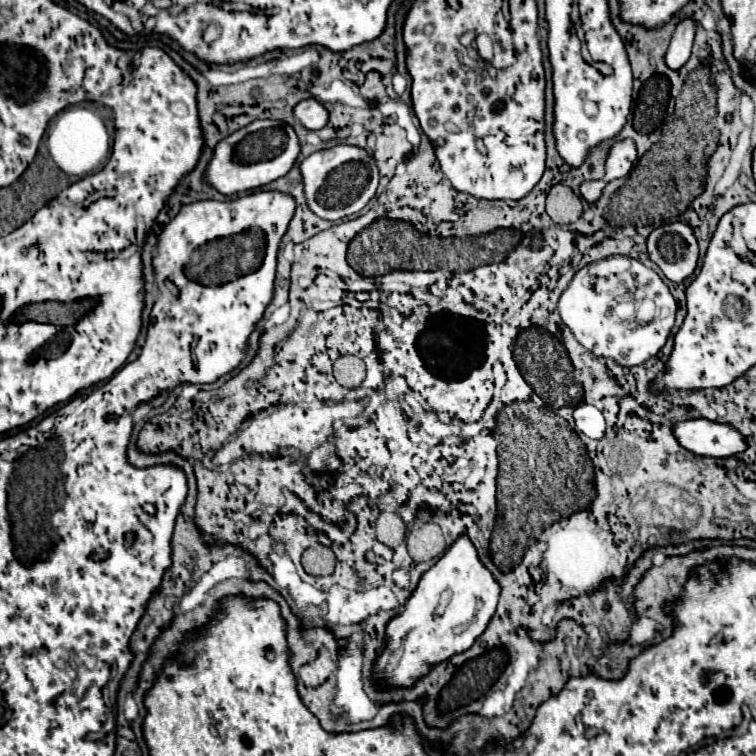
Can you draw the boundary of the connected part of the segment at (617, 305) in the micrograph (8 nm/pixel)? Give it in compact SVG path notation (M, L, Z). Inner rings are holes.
M608 256L576 272L558 300L562 322L592 354L614 358L620 366L638 366L666 344L676 318L676 300L662 278L628 256Z

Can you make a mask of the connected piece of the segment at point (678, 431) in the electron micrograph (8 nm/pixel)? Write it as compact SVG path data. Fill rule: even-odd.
M706 418L684 420L672 426L672 432L680 446L696 456L706 458L728 458L748 448L746 438L730 424L716 424ZM740 436L740 442L736 440ZM734 438L734 440L732 440Z

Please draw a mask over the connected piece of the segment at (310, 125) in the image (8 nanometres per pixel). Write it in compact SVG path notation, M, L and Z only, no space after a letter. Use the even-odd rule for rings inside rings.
M308 98L296 104L294 114L302 122L302 126L308 130L320 130L328 124L328 110L316 98Z

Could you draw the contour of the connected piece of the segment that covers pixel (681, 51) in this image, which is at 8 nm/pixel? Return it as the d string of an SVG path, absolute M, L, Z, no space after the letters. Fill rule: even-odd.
M684 18L682 22L676 24L676 30L670 40L670 48L666 52L666 64L672 70L682 68L686 64L686 60L690 58L694 32L696 32L696 22L692 18Z

